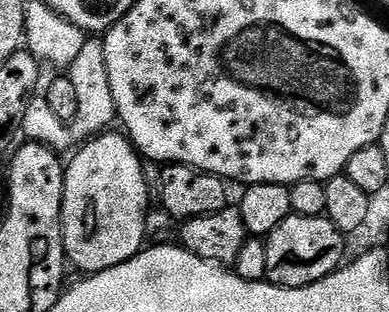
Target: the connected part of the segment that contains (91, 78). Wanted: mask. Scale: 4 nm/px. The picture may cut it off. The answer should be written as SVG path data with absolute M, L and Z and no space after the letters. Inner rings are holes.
M95 37L86 40L83 50L75 59L75 63L70 66L70 70L74 78L85 77L80 110L76 113L75 119L70 122L59 119L44 96L37 95L30 98L29 105L25 108L24 123L21 128L22 134L25 133L30 142L45 145L57 153L74 150L77 146L108 130L112 126L110 124L114 124L116 120L114 96L111 95L110 80L107 79L104 42Z

